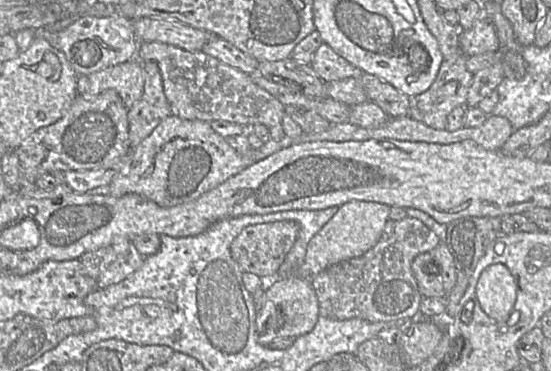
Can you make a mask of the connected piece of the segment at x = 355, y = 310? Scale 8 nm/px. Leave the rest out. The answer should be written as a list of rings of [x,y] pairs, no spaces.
[[[406,216],[401,220],[388,219],[380,239],[371,249],[359,257],[331,265],[310,278],[319,302],[320,314],[336,320],[360,318],[376,322],[412,320],[419,317],[422,295],[412,272],[412,261],[417,255],[430,251],[440,242],[439,237],[417,218]]]

